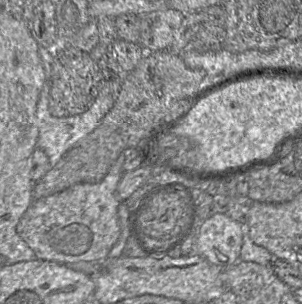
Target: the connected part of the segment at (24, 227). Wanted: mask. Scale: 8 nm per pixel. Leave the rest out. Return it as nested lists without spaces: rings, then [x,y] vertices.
[[[124,153],[97,183],[73,185],[59,193],[35,199],[21,216],[17,234],[40,260],[59,263],[103,261],[120,236],[117,185],[123,176]]]

